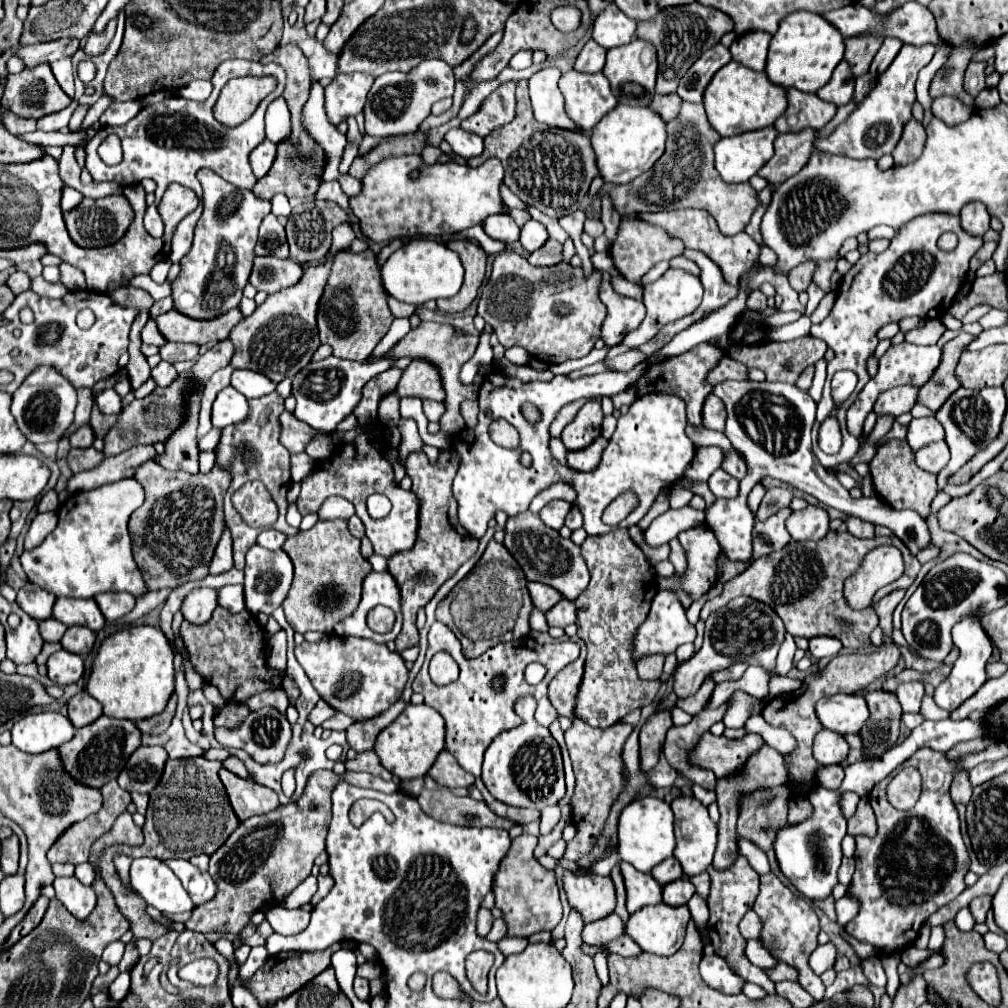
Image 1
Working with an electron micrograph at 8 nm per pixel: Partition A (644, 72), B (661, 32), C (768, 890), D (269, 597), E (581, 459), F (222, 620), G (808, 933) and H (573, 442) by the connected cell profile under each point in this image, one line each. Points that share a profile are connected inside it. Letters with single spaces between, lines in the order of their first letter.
A
B
C G
D
E
F
H

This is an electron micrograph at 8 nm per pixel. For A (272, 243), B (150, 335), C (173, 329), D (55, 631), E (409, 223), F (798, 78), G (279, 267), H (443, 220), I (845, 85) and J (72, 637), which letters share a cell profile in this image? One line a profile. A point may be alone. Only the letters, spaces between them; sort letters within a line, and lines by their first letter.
A
B
C
D
E H
F
G
I
J

